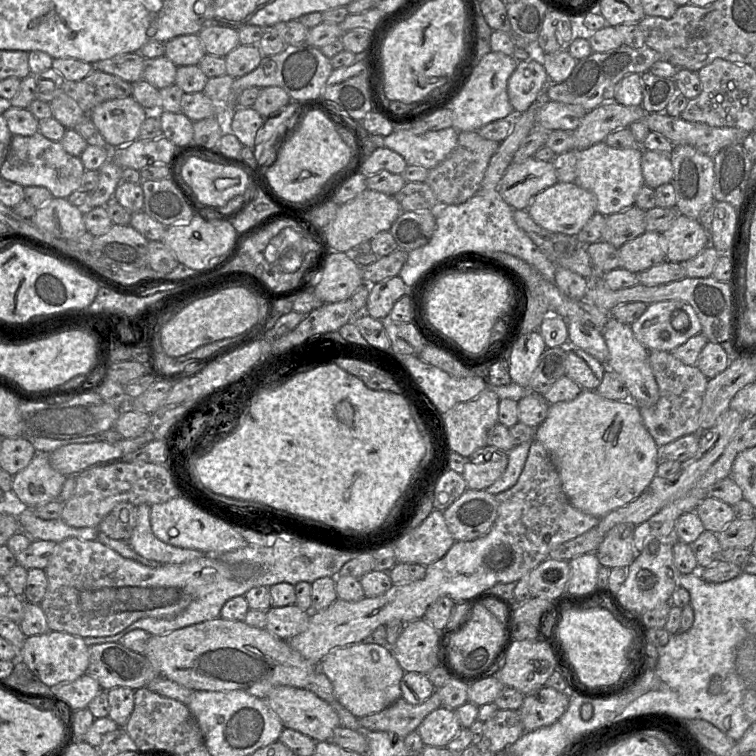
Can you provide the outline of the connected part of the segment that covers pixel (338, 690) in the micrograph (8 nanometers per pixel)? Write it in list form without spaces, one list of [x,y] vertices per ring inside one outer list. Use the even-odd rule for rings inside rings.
[[[359,642],[335,647],[321,660],[318,669],[332,683],[336,701],[358,719],[378,713],[402,698],[400,682],[405,672],[384,646]]]

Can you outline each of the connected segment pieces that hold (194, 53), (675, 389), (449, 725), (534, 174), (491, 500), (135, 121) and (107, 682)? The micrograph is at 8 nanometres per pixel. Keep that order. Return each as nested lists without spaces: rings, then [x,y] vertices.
[[[185,34],[165,42],[165,54],[177,67],[198,65],[206,51],[198,34]]]
[[[648,351],[652,372],[659,388],[659,400],[653,406],[639,407],[639,411],[656,445],[662,447],[683,436],[699,432],[699,413],[709,379],[696,365],[682,363],[671,352]]]
[[[439,707],[429,713],[417,731],[425,746],[447,747],[462,729],[456,709]]]
[[[530,157],[521,163],[512,163],[504,173],[498,192],[514,210],[525,210],[541,191],[558,182],[552,161]]]
[[[486,490],[466,491],[443,511],[455,541],[471,541],[486,534],[497,514],[495,495]]]
[[[129,96],[99,104],[89,113],[89,117],[108,148],[112,149],[137,140],[141,125],[149,113]]]
[[[120,642],[89,646],[87,674],[106,691],[115,687],[137,690],[162,677],[143,653],[132,651]]]

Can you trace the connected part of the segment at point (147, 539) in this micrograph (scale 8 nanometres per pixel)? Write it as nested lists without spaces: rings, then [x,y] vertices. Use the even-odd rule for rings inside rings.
[[[149,504],[137,506],[137,525],[127,541],[136,553],[163,564],[181,564],[204,555],[213,555],[196,549],[169,545],[159,540],[151,528],[150,506]]]

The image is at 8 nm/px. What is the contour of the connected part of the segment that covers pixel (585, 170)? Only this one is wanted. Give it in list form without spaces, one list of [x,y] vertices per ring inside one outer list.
[[[604,142],[577,152],[577,175],[574,182],[595,195],[597,199],[596,213],[608,216],[635,205],[636,195],[645,185],[641,169],[642,154],[641,146],[616,149]]]

